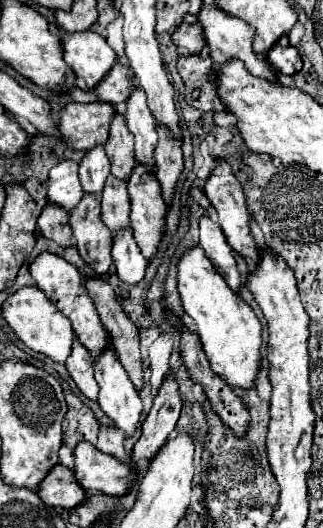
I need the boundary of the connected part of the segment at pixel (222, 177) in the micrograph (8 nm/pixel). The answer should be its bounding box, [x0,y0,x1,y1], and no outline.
[205,158,259,262]

